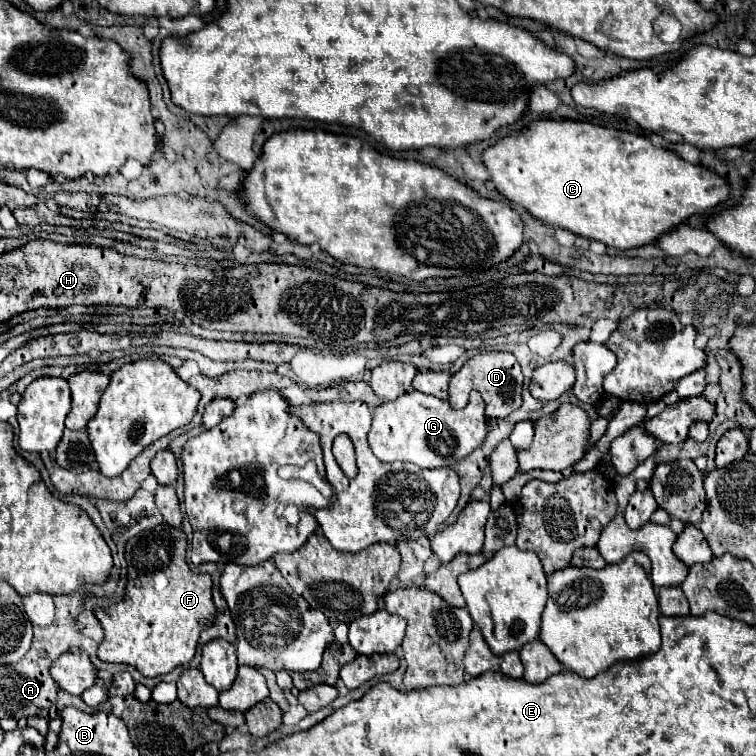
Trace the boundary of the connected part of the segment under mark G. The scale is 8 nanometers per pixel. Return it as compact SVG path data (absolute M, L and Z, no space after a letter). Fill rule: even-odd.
M411 390L401 400L385 402L373 412L369 446L381 462L413 462L419 468L453 466L479 448L487 436L489 420L485 416L485 400L473 392L463 410L453 410L449 402L429 394Z

